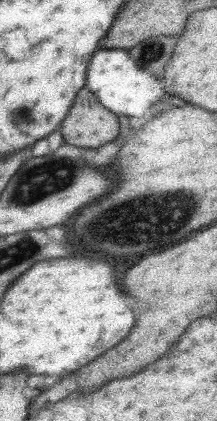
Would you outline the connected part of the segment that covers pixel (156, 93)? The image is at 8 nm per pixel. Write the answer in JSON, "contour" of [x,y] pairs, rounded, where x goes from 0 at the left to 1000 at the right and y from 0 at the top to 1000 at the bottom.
{"contour":[[[447,114],[410,143],[392,173],[392,207],[484,259],[576,278],[677,278],[696,249],[742,235],[751,202],[696,173],[631,159],[590,119]]]}

